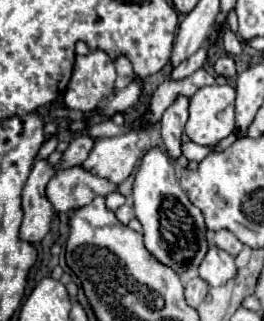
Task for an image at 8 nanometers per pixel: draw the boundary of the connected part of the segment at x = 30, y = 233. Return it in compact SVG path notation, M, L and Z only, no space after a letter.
M38 160L30 172L30 178L22 192L22 208L24 208L24 220L22 220L22 234L20 238L26 242L40 242L52 226L54 218L54 206L50 206L50 200L46 198L46 182L56 174L52 164L48 160Z

